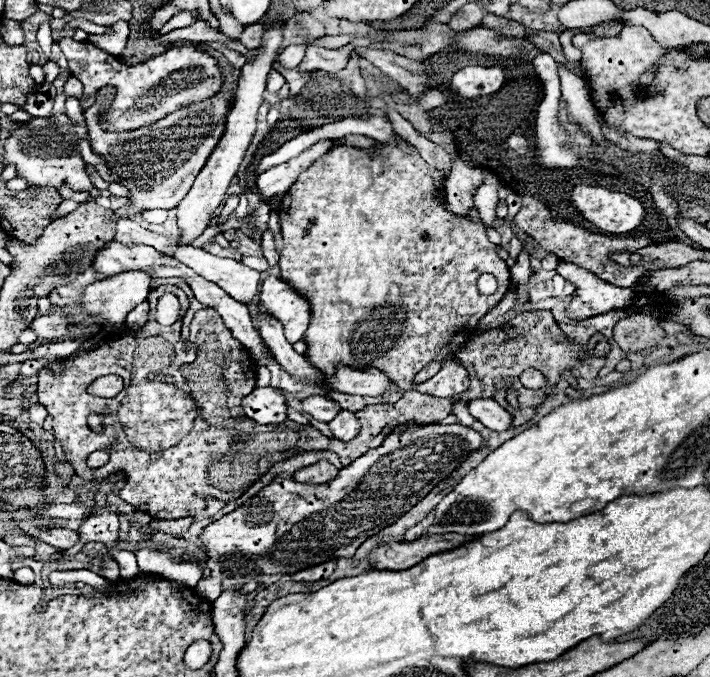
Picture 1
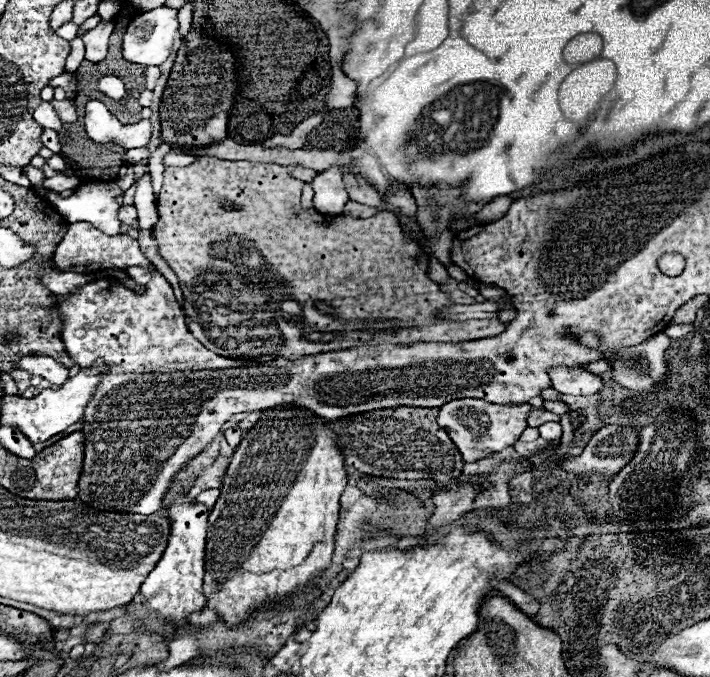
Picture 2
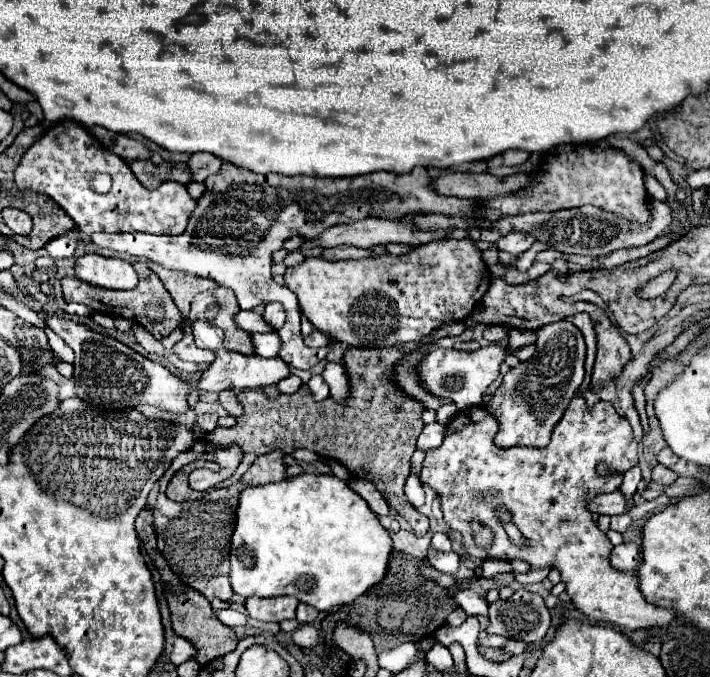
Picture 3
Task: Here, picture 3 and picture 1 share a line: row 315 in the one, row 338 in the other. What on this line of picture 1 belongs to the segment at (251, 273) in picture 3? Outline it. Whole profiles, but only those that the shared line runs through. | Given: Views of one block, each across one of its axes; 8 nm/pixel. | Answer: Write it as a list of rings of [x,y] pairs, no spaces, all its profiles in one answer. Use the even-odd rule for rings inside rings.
[[[268,276],[260,290],[260,310],[284,324],[284,334],[290,344],[302,340],[310,324],[310,306],[306,298],[296,294],[282,278]]]

